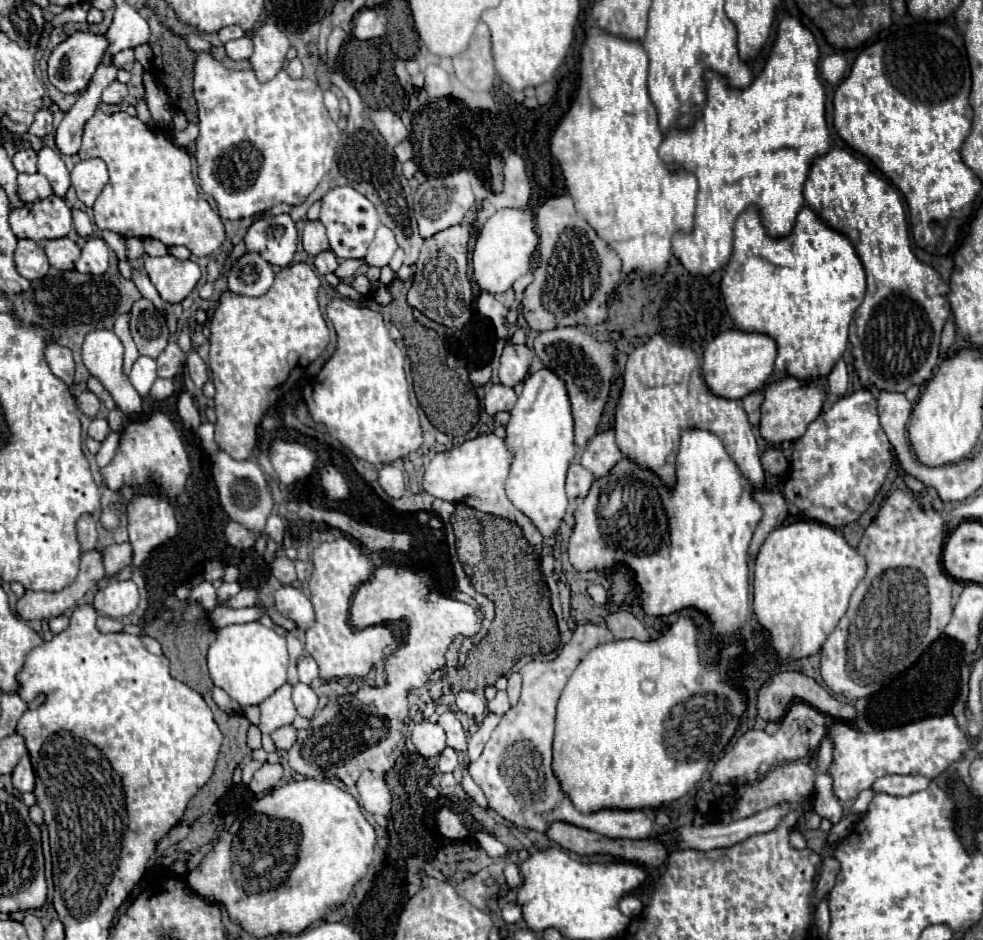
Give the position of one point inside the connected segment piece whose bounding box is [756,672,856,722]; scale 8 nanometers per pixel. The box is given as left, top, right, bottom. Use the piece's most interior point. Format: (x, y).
(774, 698)

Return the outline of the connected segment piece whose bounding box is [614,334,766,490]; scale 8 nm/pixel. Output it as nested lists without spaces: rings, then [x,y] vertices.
[[[656,334],[628,356],[624,388],[616,406],[616,444],[628,460],[654,472],[666,488],[672,488],[676,482],[680,434],[688,428],[700,428],[716,434],[742,476],[752,482],[754,490],[766,490],[760,450],[746,412],[742,410],[742,402],[714,396],[700,376],[700,360],[694,350],[674,346]]]

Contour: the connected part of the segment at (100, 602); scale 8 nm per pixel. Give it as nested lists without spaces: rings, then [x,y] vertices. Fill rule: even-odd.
[[[118,580],[96,592],[94,608],[104,616],[122,618],[136,610],[138,600],[140,596],[136,584],[132,580]]]

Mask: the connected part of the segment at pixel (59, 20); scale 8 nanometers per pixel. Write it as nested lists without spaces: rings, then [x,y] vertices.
[[[68,6],[62,14],[58,14],[50,20],[52,26],[64,26],[68,22],[86,22],[86,12],[80,6]]]

